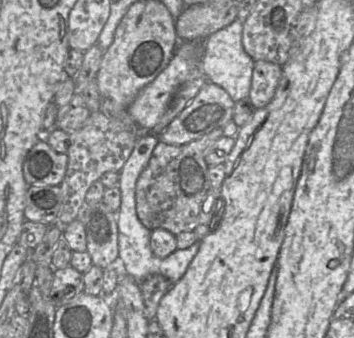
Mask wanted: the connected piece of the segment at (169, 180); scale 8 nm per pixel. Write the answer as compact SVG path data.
M215 129L183 145L158 142L136 183L136 212L139 220L149 230L163 228L178 235L194 231L199 225L202 211L205 211L207 195L212 188L209 166L204 155L206 149L223 136L223 129Z

